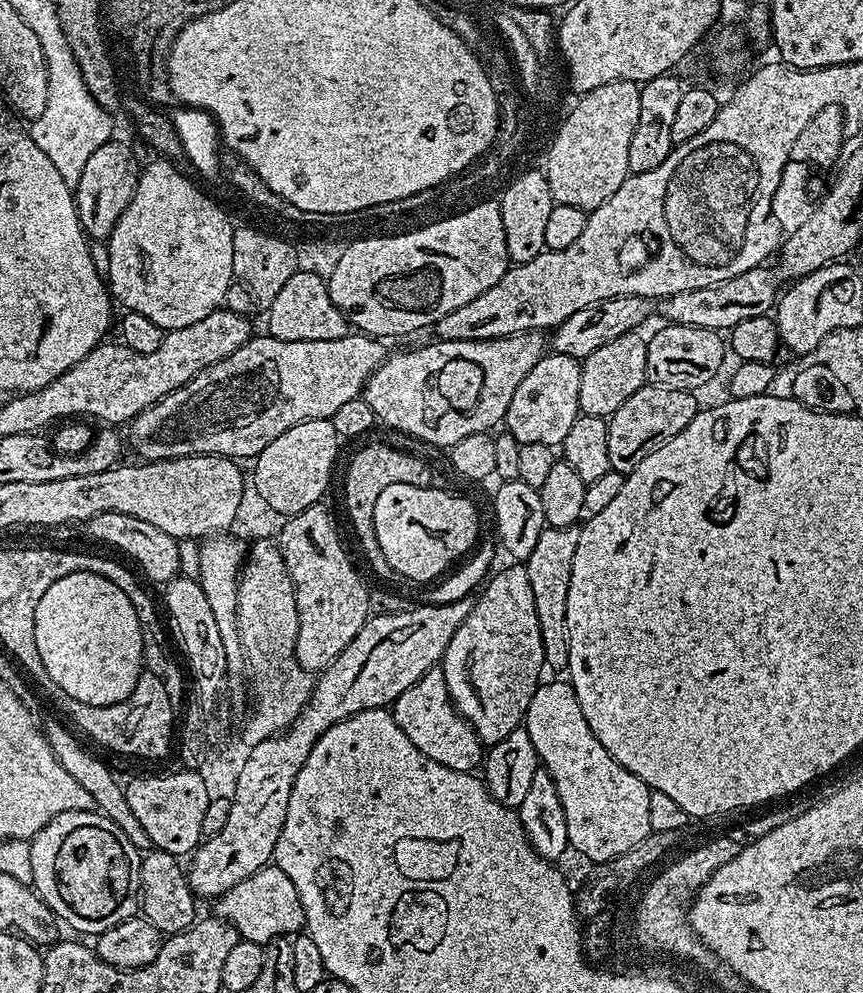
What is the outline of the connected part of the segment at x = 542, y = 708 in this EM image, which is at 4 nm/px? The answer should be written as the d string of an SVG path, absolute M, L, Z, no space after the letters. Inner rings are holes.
M567 679L541 683L534 698L530 698L522 726L530 734L530 742L534 742L537 761L548 771L550 778L554 778L554 786L558 786L562 814L566 814L568 843L573 853L581 852L586 859L592 860L593 865L602 864L625 854L653 832L650 826L652 789L646 782L642 782L642 778L622 767L609 754L606 746L594 738L594 730L590 730L590 722L586 722L586 714L582 714L582 706L578 706L578 698Z

